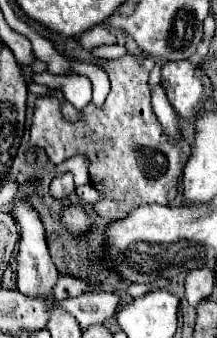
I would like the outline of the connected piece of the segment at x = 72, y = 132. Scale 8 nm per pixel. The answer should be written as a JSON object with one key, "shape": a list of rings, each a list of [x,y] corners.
{"shape":[[[126,52],[118,60],[92,60],[94,66],[102,68],[110,78],[110,94],[104,100],[102,106],[96,106],[90,102],[86,108],[80,110],[78,122],[68,122],[62,116],[62,100],[58,96],[40,96],[34,104],[34,120],[30,128],[30,144],[34,150],[42,150],[48,156],[48,162],[52,166],[58,166],[72,156],[84,154],[90,162],[90,182],[92,186],[102,194],[102,200],[98,200],[92,208],[94,216],[106,218],[106,220],[122,220],[128,216],[134,208],[140,208],[144,204],[162,204],[170,206],[170,192],[176,192],[182,168],[190,156],[190,146],[186,142],[182,144],[170,144],[164,136],[150,104],[150,92],[148,92],[148,76],[156,64],[156,60],[148,56],[136,56]]]}

